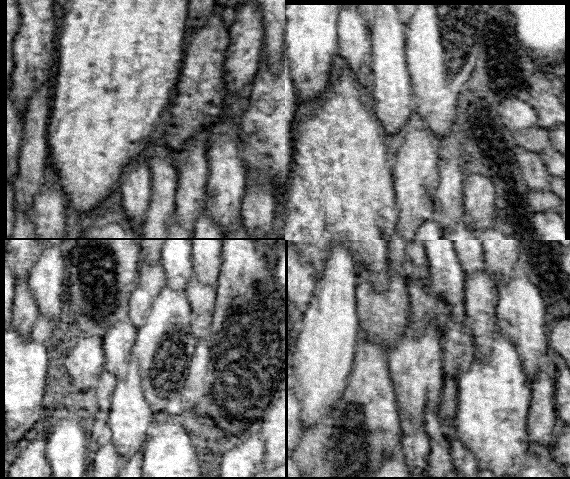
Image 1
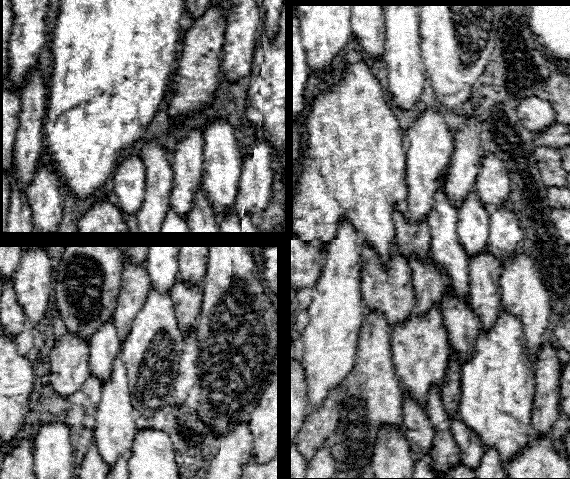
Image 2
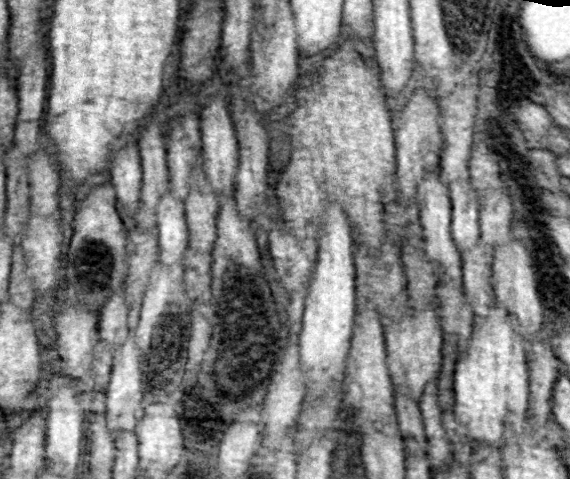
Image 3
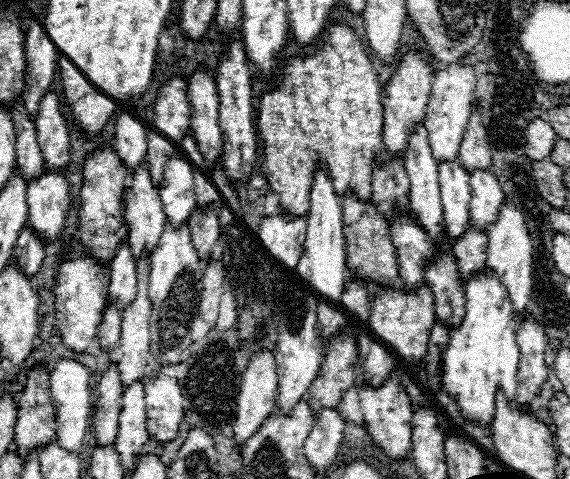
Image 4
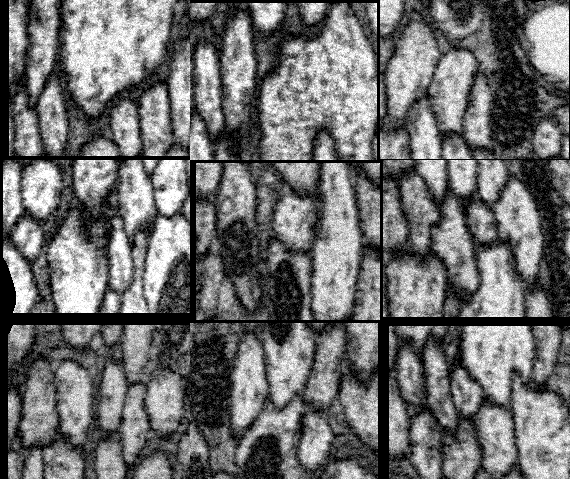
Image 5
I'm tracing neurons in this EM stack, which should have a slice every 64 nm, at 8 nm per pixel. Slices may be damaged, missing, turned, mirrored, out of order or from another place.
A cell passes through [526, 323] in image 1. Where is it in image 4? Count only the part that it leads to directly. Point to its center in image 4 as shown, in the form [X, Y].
[510, 252]

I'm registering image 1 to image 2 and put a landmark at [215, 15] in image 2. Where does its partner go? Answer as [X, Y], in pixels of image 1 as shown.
[219, 14]

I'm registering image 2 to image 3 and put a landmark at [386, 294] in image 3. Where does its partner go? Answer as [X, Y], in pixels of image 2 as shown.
[392, 285]

